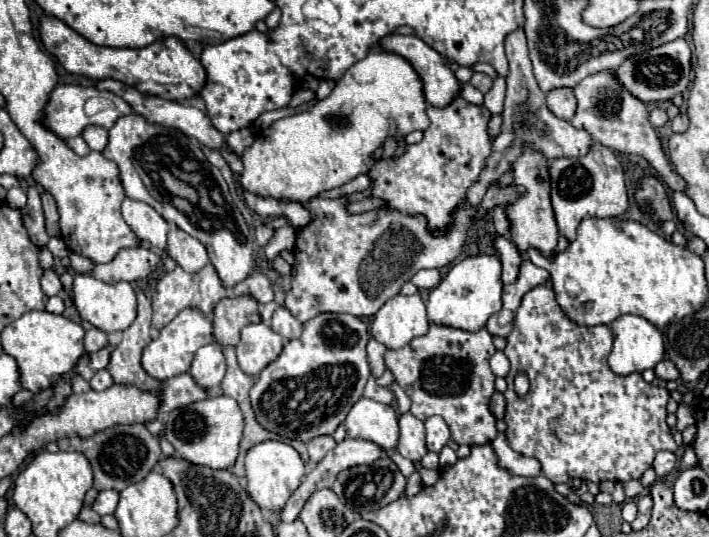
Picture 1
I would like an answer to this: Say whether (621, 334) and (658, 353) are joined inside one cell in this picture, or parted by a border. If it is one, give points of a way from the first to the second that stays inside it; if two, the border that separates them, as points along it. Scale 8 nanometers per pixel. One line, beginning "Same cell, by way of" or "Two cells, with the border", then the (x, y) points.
Same cell, by way of (646, 353)

